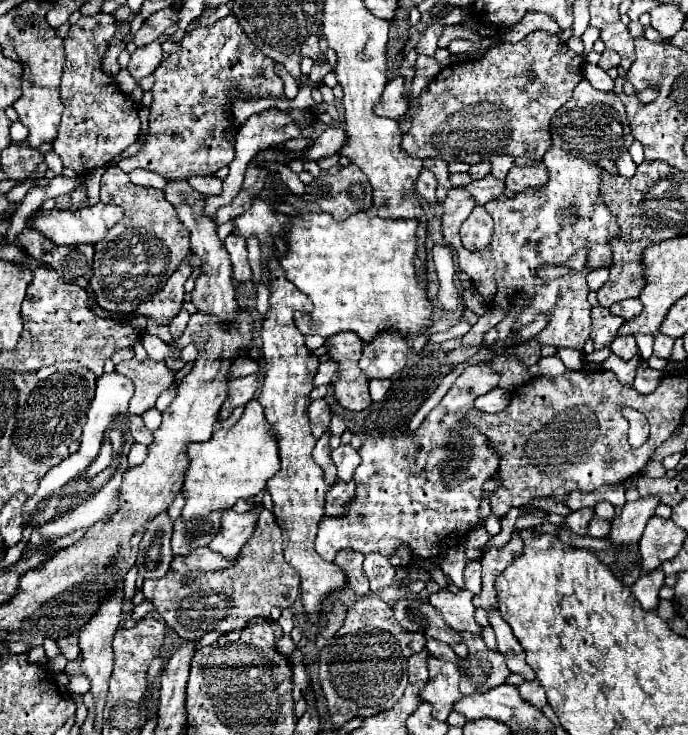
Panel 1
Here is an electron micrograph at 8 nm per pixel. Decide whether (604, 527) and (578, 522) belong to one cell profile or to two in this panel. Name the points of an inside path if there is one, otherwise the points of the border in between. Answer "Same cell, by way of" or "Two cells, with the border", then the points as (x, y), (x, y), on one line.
Two cells, with the border (588, 534), (589, 524), (592, 521), (592, 519), (596, 516)

